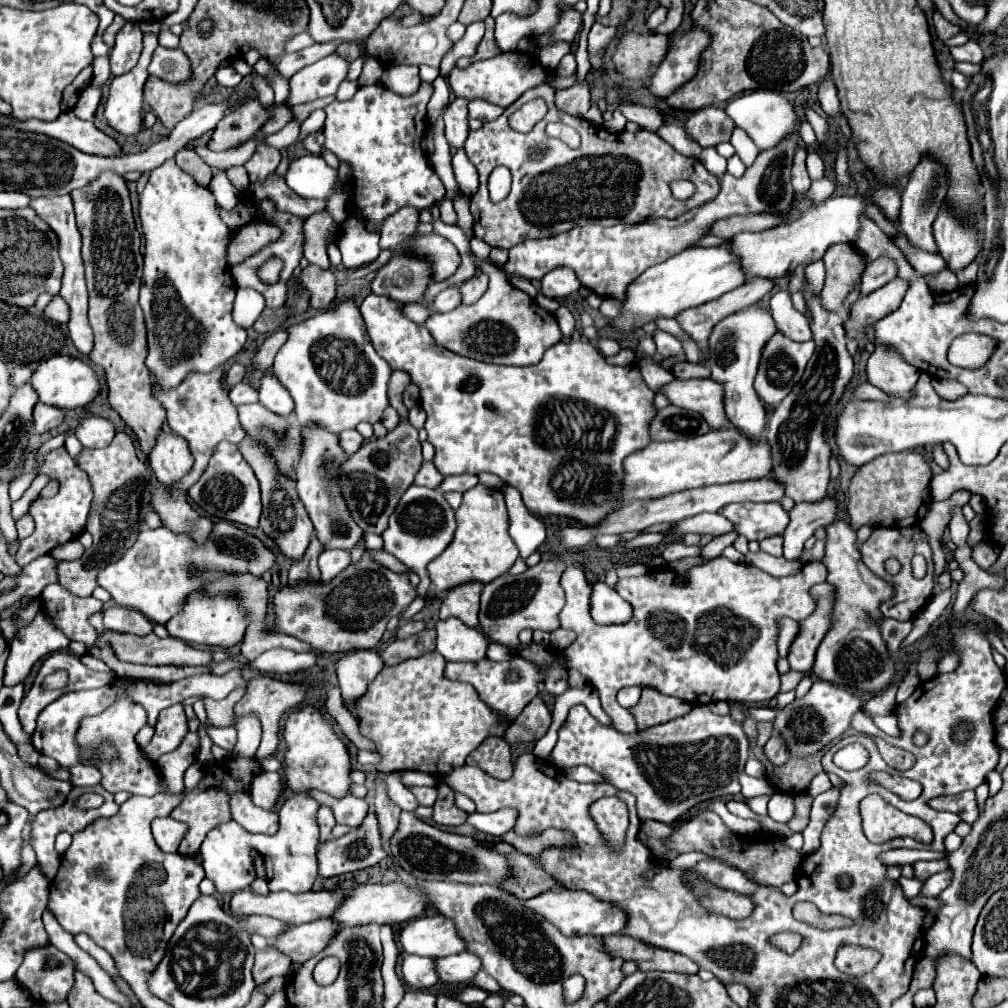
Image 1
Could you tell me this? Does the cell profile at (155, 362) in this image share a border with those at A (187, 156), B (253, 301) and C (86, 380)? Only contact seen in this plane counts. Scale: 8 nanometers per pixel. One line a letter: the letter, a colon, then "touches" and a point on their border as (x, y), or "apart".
A: touches (189, 175)
B: touches (232, 310)
C: apart

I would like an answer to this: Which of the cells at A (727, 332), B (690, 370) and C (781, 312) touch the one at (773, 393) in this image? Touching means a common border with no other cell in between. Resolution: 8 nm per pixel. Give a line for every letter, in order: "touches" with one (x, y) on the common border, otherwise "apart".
A: touches (757, 371)
B: apart
C: touches (791, 338)

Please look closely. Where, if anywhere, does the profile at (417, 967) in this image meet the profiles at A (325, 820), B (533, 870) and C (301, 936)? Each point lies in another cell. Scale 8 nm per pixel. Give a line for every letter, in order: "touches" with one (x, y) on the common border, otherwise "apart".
A: apart
B: apart
C: apart

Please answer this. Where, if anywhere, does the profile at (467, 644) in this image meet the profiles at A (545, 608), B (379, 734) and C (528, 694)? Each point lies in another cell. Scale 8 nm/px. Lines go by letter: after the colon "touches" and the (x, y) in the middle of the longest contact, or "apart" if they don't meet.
A: touches (484, 634)
B: touches (441, 655)
C: touches (466, 662)

